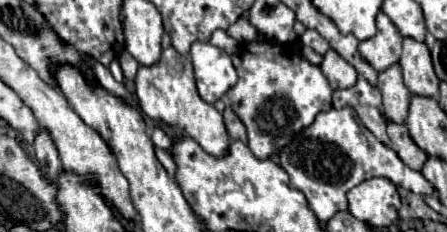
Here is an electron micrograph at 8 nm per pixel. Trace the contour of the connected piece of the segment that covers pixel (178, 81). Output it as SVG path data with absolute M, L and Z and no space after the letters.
M170 46L162 52L162 58L152 68L140 66L134 82L136 82L136 96L140 102L140 108L146 116L150 116L160 124L166 124L184 132L188 138L196 140L210 156L222 158L228 154L230 136L226 132L222 114L212 104L206 104L200 98L194 82L192 62L188 56L180 56Z

